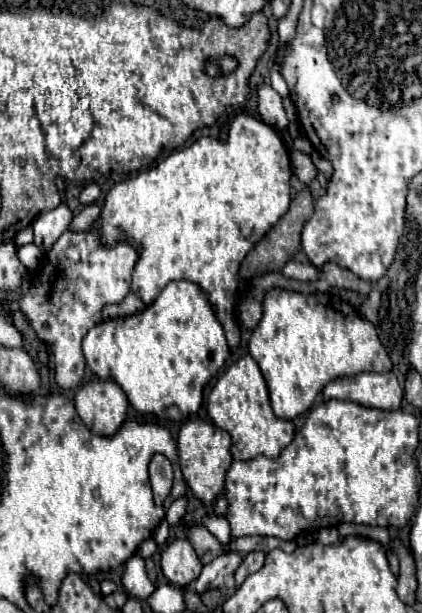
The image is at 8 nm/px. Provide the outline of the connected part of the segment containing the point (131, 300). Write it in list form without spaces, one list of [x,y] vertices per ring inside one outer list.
[[[130,292],[122,302],[106,306],[106,308],[102,310],[102,314],[104,314],[104,318],[108,320],[108,318],[116,318],[116,316],[130,316],[130,314],[134,314],[134,312],[142,312],[144,308],[146,308],[146,304],[144,304],[136,294]]]

